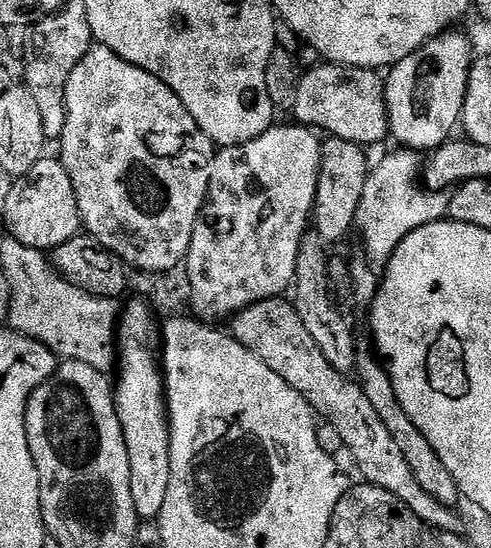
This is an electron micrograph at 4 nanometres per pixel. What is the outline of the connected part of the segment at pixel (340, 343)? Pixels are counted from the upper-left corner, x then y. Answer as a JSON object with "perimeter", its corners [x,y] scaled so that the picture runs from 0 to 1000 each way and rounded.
{"perimeter":[[[625,427],[615,432],[603,471],[597,533],[595,553],[603,573],[611,573],[611,588],[619,588],[627,609],[635,609],[644,631],[652,631],[652,646],[668,653],[668,661],[684,677],[699,682],[719,681],[725,661],[725,631],[721,630],[725,606],[723,600],[713,600],[711,588],[688,571],[688,562],[680,557],[682,542],[672,524],[672,467],[666,447],[650,438],[646,429]]]}

